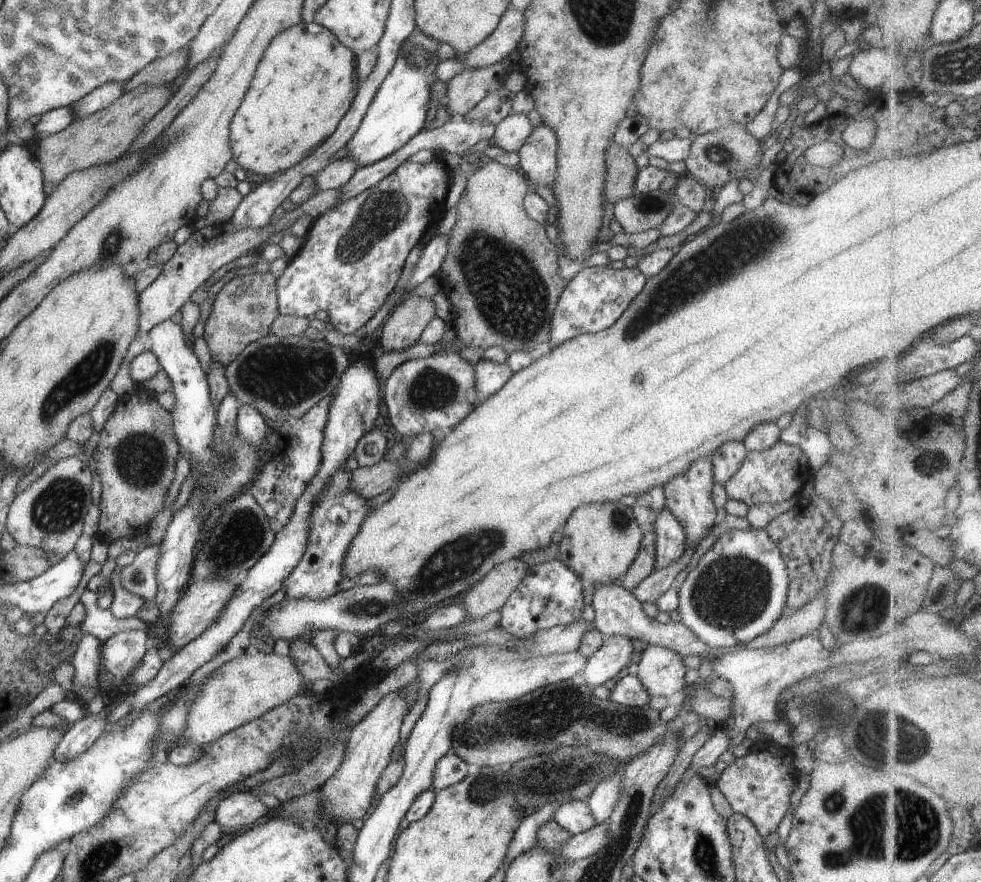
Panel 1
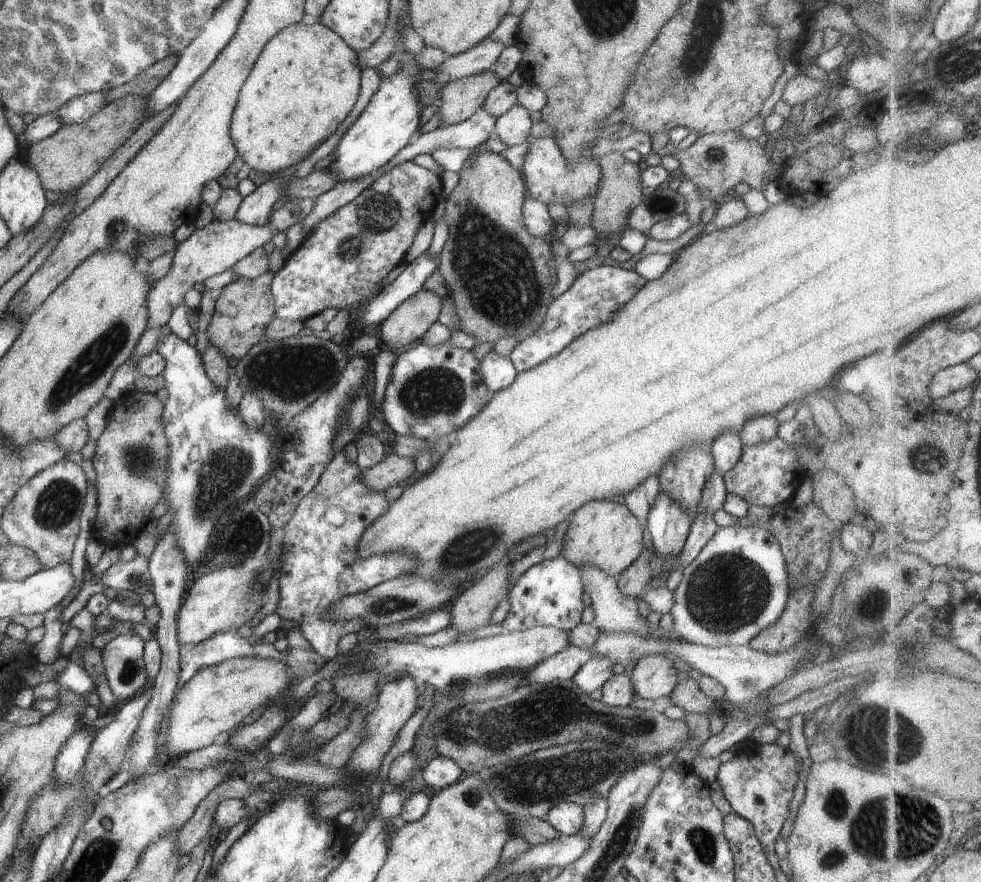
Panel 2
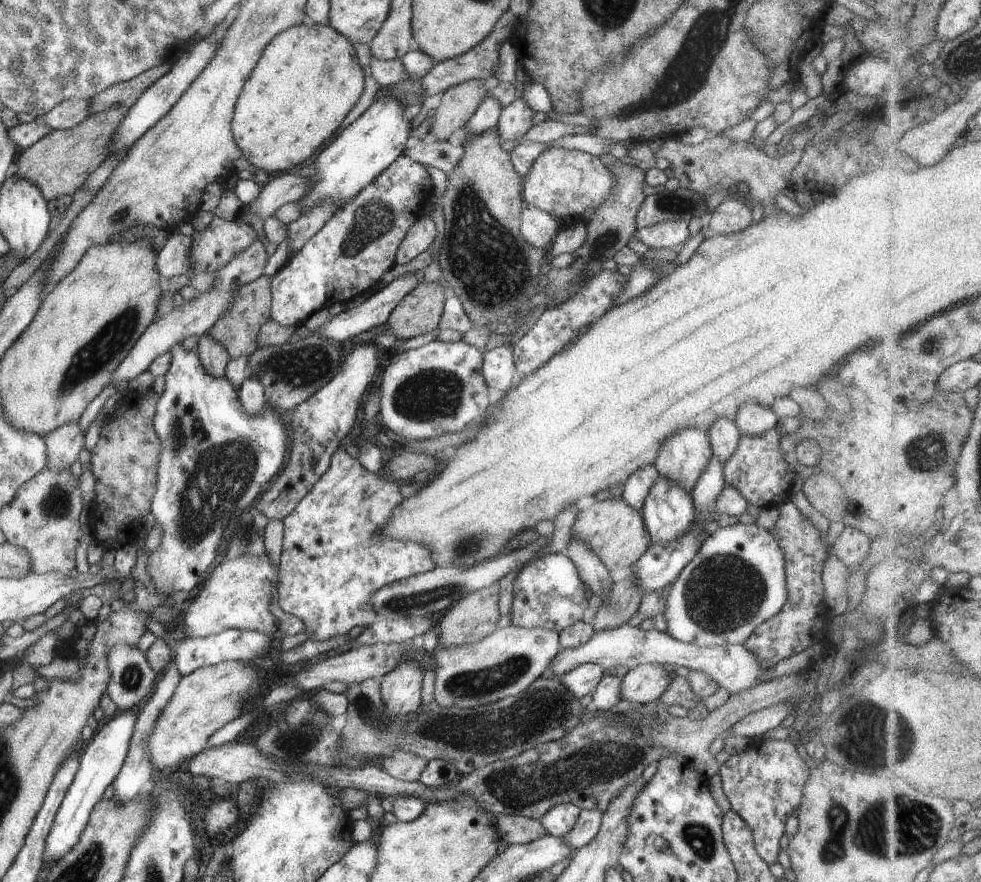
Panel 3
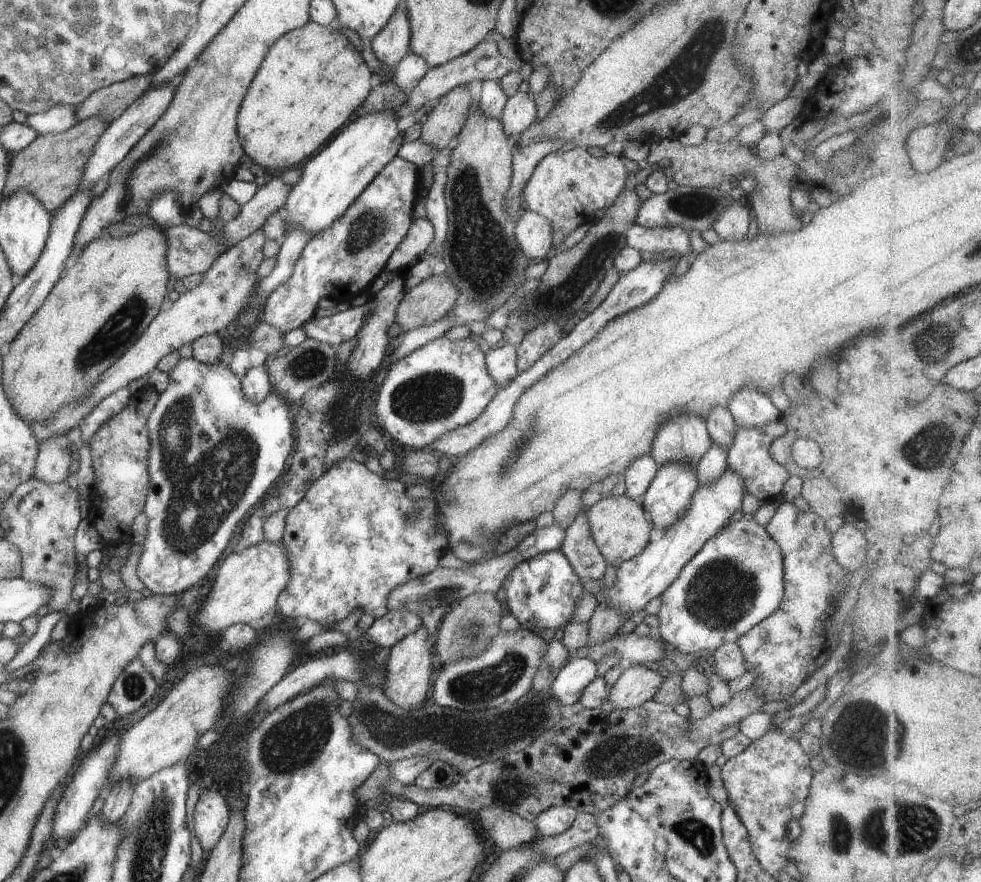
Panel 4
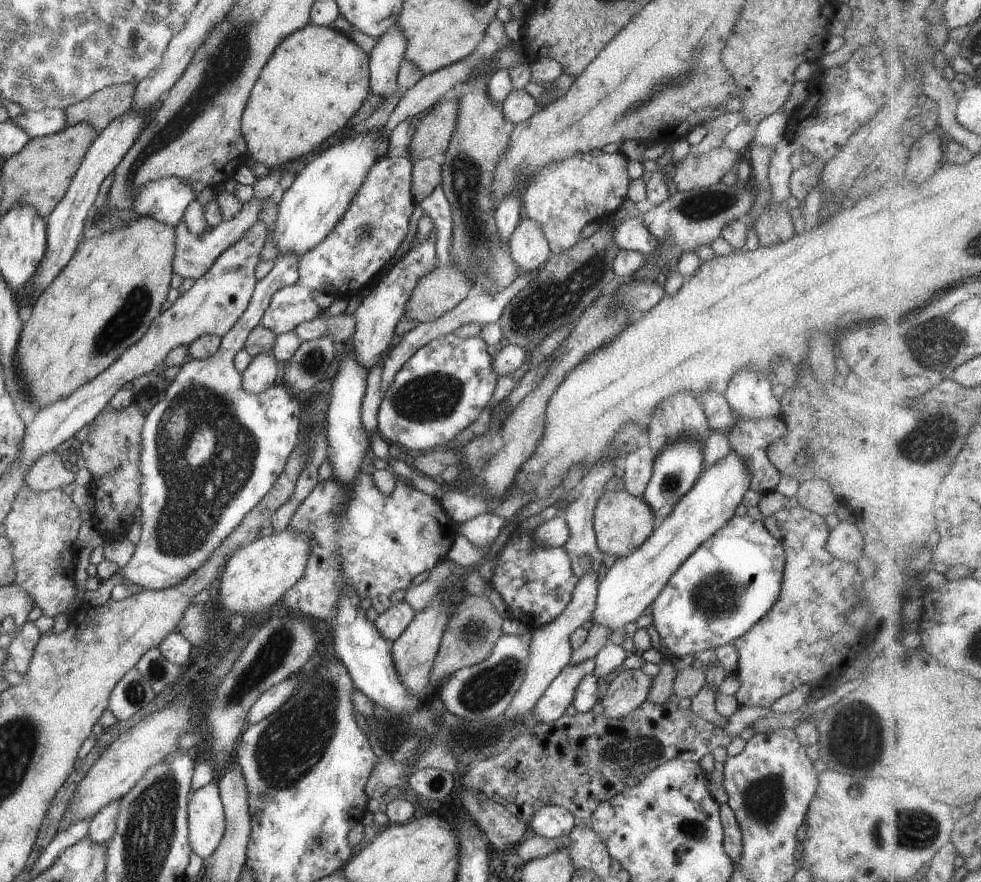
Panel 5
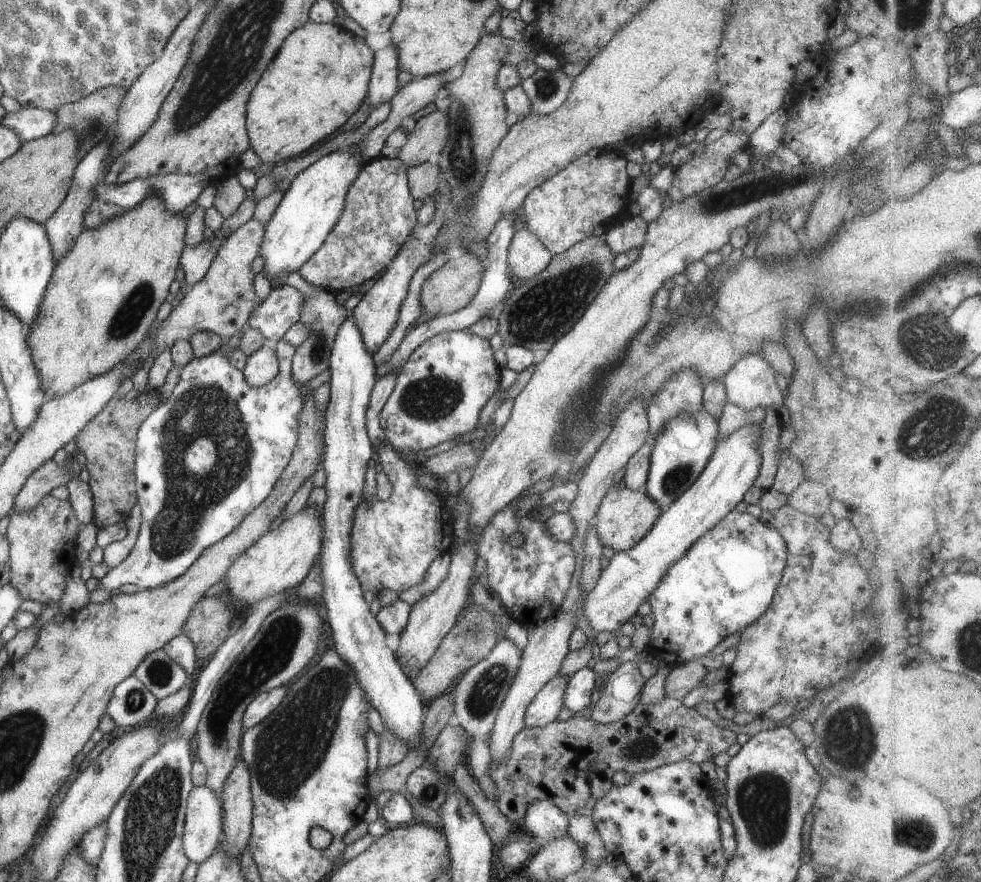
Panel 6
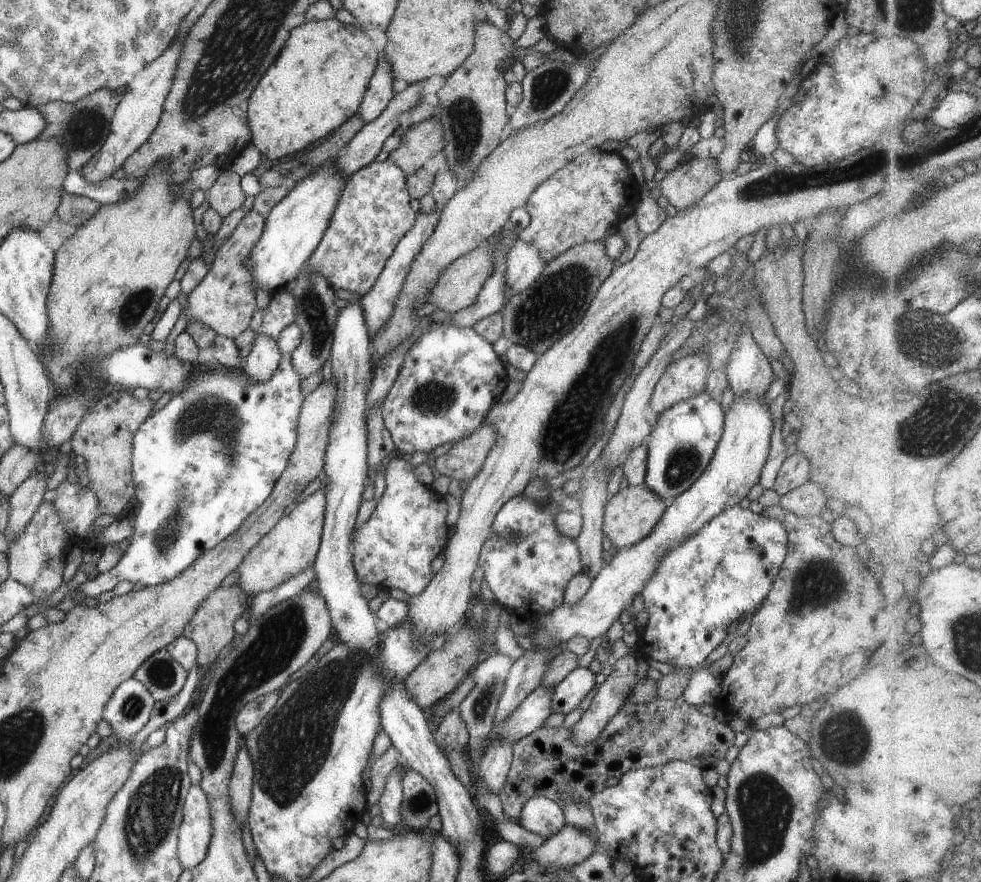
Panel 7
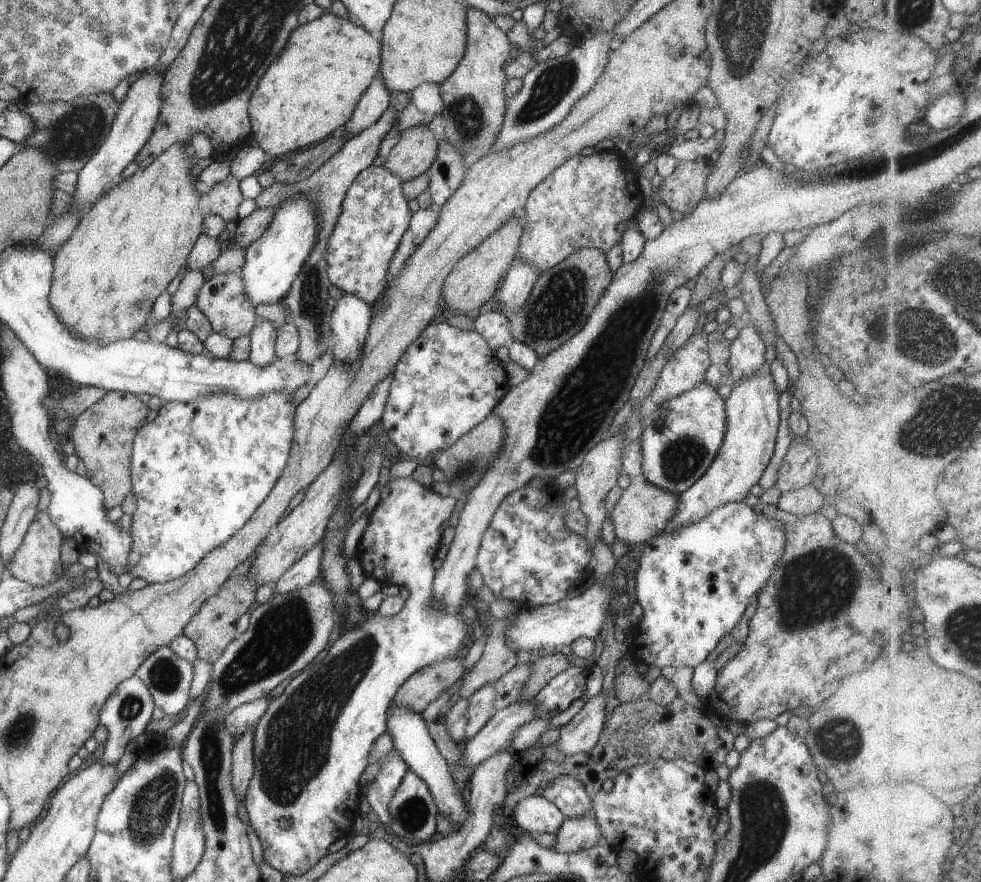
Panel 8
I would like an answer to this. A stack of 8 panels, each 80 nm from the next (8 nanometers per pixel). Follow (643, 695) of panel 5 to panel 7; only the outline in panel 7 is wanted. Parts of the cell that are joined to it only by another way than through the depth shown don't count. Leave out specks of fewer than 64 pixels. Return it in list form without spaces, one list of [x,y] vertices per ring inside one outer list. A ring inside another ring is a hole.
[[[623,656],[613,664],[610,674],[605,676],[587,710],[569,729],[572,732],[570,739],[577,746],[595,738],[607,721],[627,704],[634,684],[640,679],[637,677],[636,661],[633,656]]]

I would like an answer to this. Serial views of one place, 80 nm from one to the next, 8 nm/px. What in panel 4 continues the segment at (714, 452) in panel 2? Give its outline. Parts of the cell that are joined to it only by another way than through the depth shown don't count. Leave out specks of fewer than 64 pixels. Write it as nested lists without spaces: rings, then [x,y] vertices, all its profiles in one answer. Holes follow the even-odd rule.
[[[711,407],[707,416],[707,432],[710,440],[720,449],[731,451],[737,426],[731,413],[725,407]]]

